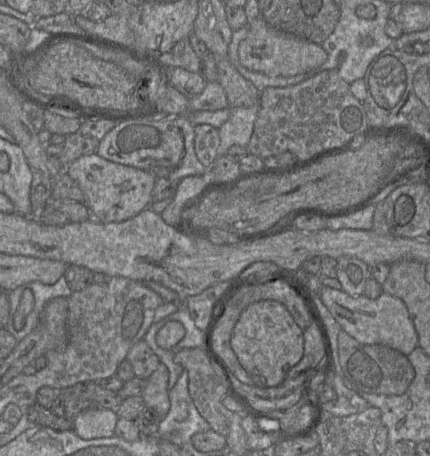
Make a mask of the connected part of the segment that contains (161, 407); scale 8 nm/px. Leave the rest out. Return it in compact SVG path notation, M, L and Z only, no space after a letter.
M160 363L159 367L146 380L146 388L142 393L145 407L153 409L161 420L170 409L169 399L169 370L166 365Z

